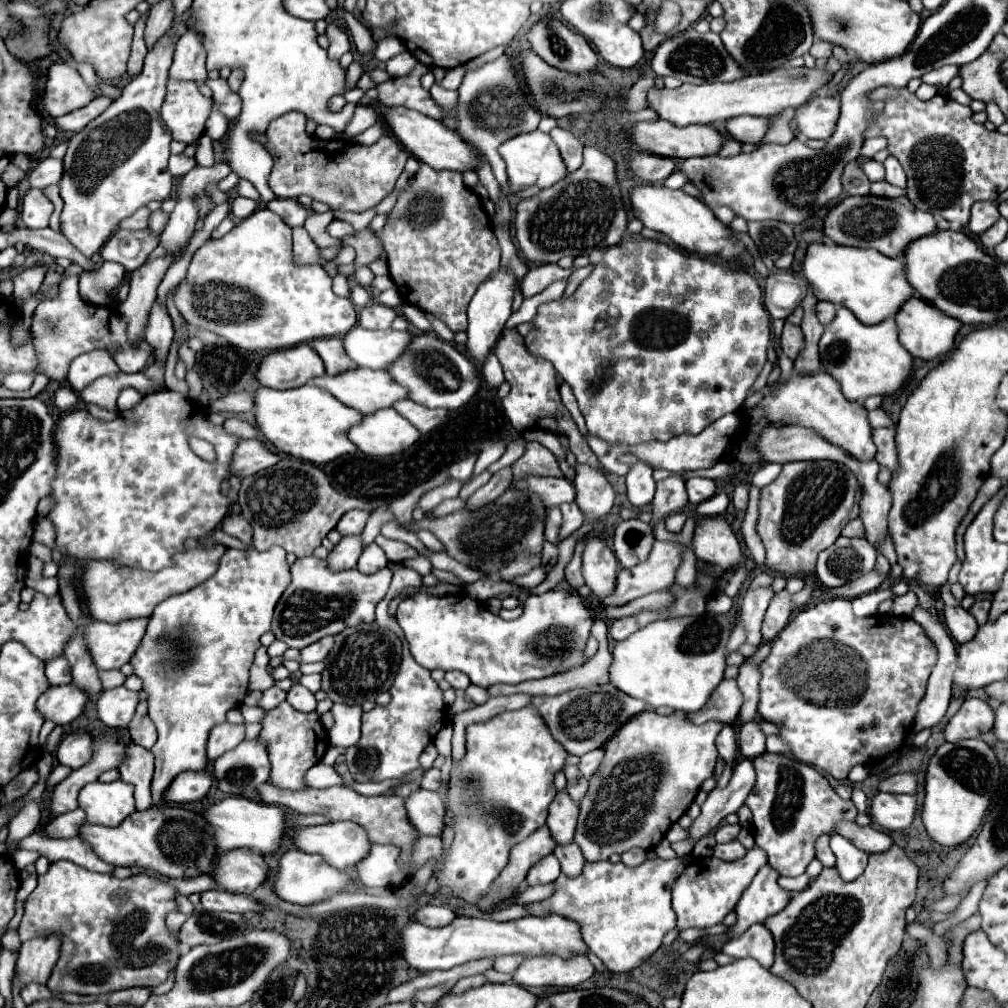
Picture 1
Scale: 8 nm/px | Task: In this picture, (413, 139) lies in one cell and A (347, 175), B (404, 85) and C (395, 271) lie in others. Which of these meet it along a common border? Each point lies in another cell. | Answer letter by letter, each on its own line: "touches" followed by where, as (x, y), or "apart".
A: touches (399, 142)
B: touches (413, 109)
C: touches (440, 169)

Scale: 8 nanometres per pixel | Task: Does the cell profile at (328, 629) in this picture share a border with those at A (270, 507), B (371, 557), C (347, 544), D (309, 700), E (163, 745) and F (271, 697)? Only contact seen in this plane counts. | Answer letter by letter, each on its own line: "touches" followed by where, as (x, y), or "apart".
A: touches (304, 556)
B: touches (369, 573)
C: touches (337, 571)
D: apart
E: touches (280, 597)
F: apart

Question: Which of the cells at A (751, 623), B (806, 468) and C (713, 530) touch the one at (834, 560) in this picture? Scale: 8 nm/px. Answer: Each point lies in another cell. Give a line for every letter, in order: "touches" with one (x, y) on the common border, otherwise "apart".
A: apart
B: touches (821, 551)
C: apart

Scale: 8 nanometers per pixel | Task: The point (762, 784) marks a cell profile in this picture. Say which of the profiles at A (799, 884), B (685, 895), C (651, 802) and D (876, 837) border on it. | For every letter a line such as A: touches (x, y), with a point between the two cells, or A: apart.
A: touches (792, 876)
B: touches (764, 851)
C: apart
D: touches (842, 822)

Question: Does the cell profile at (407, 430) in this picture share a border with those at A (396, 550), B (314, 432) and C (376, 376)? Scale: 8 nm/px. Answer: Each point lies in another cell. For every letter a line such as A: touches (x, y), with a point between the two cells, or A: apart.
A: apart
B: touches (348, 436)
C: touches (376, 409)

